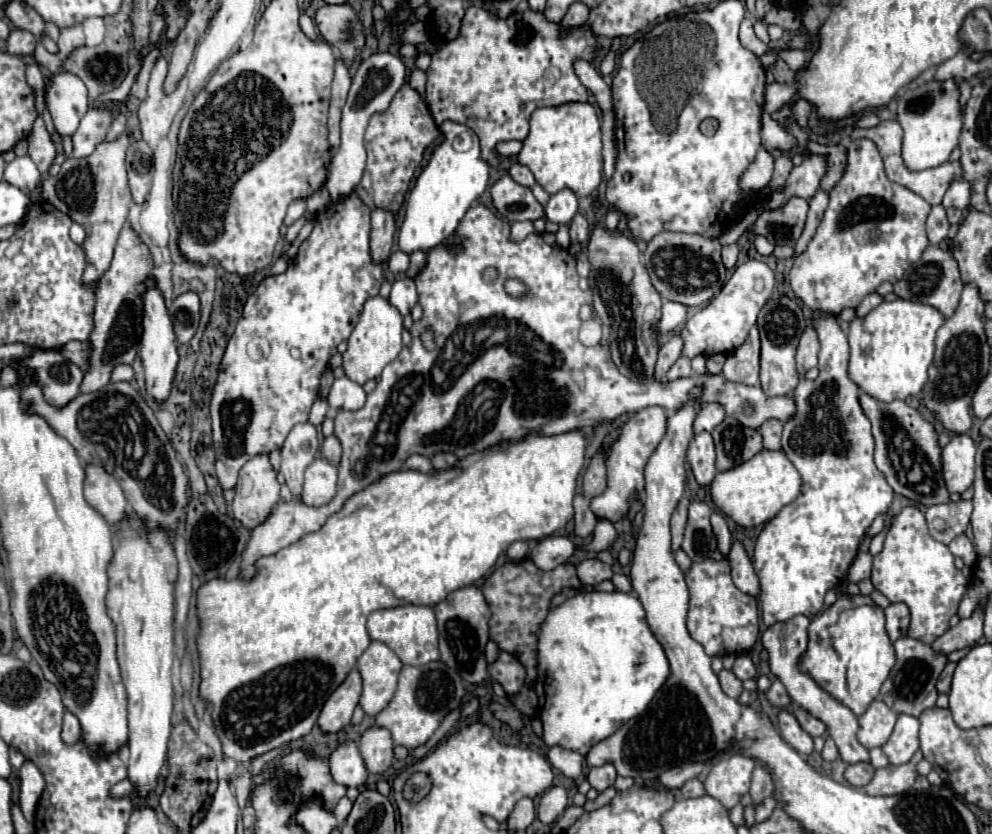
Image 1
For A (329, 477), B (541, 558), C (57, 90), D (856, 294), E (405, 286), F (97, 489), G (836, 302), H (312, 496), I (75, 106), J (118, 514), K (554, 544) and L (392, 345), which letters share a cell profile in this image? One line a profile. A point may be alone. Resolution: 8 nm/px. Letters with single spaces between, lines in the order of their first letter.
A H
B K
C I
D G
E
F J
L

